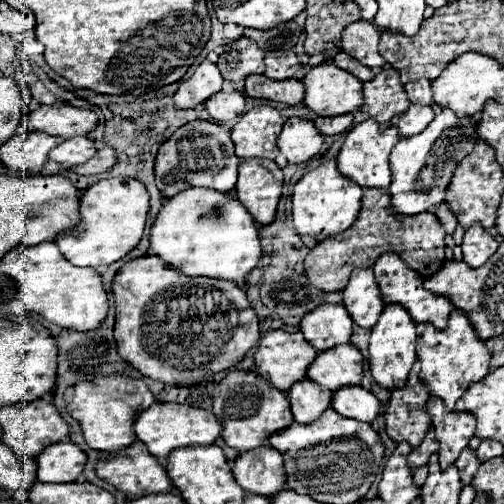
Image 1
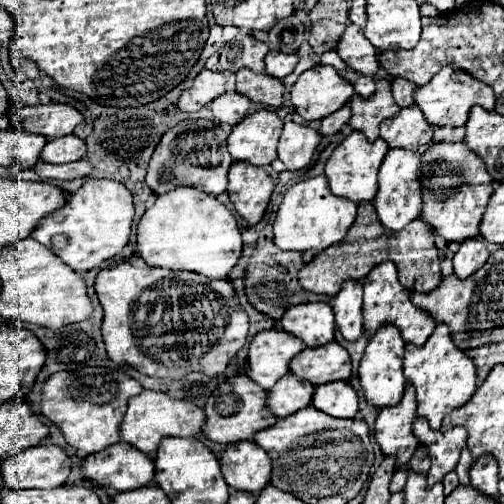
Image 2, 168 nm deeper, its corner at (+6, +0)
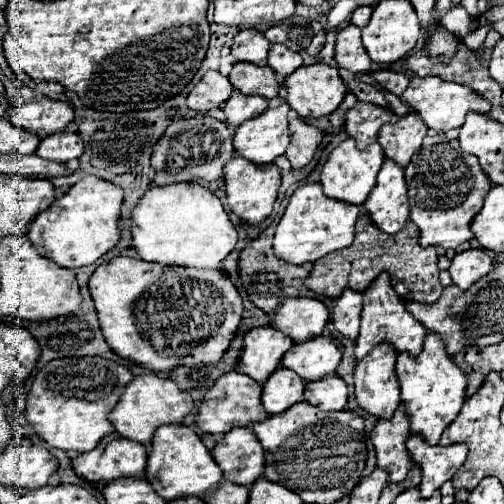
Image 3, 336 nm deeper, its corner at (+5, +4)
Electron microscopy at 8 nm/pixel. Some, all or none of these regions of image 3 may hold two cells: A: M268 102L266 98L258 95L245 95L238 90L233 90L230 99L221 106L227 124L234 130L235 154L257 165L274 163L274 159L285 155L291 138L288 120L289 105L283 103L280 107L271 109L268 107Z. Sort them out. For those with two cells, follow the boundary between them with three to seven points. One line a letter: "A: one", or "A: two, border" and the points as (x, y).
A: two, border (268, 108), (256, 116), (244, 120), (233, 129)

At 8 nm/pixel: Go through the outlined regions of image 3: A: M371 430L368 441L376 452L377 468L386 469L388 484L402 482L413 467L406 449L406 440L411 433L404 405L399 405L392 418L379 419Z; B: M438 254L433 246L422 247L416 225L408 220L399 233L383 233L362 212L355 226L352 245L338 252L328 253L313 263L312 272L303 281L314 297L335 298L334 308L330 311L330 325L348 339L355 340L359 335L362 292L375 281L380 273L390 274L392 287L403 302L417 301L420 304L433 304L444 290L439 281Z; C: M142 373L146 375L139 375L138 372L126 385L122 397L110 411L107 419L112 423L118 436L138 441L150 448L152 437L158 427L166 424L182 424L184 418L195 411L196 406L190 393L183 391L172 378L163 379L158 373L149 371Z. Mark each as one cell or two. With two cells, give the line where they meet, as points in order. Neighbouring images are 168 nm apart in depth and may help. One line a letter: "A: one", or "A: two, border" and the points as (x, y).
A: one
B: two, border (361, 292), (352, 288), (346, 288), (336, 299)
C: one

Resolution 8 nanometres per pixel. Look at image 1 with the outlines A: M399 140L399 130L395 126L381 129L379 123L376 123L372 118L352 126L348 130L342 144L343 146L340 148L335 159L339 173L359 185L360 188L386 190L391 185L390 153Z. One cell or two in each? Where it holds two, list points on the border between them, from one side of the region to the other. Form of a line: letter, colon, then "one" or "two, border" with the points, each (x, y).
A: one

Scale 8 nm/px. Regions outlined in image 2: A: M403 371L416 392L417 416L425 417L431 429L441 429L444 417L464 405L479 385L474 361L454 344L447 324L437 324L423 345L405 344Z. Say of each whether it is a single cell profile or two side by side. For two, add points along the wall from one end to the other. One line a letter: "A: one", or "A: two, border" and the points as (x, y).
A: one

